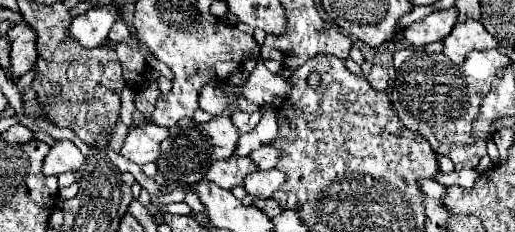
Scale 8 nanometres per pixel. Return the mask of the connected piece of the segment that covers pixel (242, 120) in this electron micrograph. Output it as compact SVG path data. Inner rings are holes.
M267 104L261 106L261 108L259 108L257 112L253 112L253 114L247 114L247 112L241 112L241 110L235 110L233 116L231 116L231 120L233 120L233 124L235 124L241 132L251 132L251 130L257 126L257 122L261 120L265 108L267 108Z

